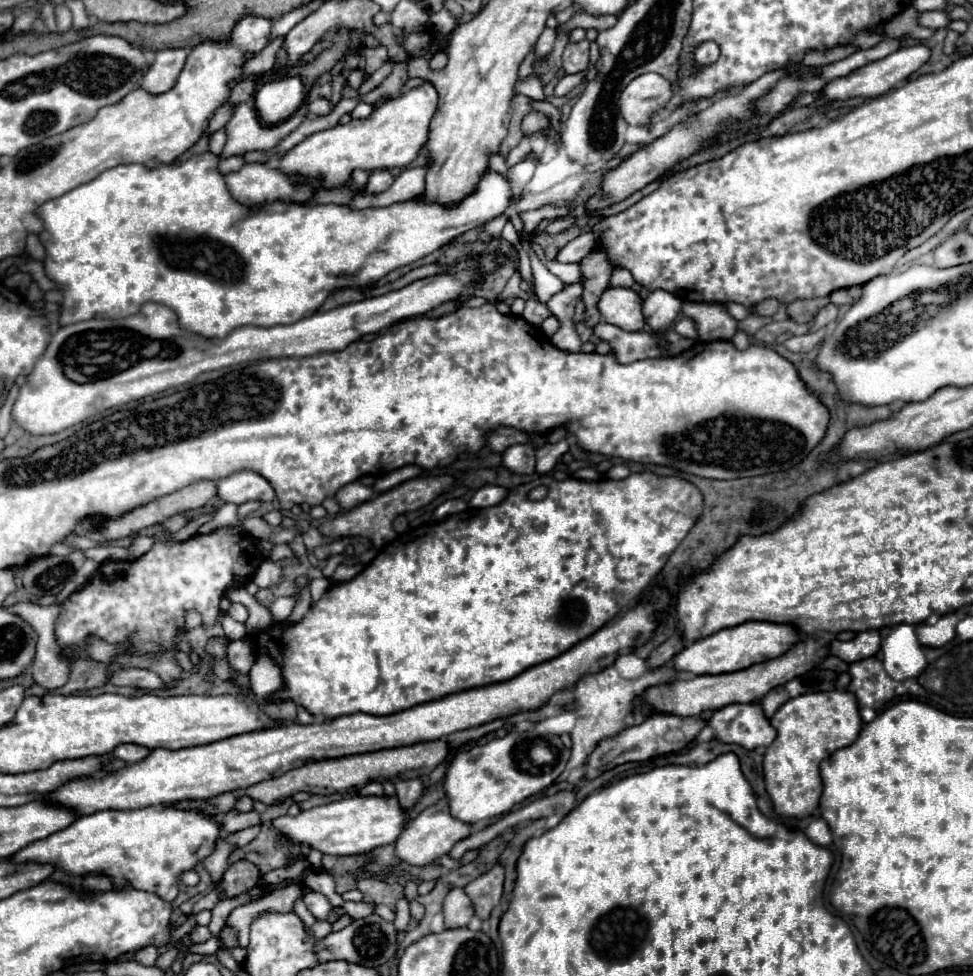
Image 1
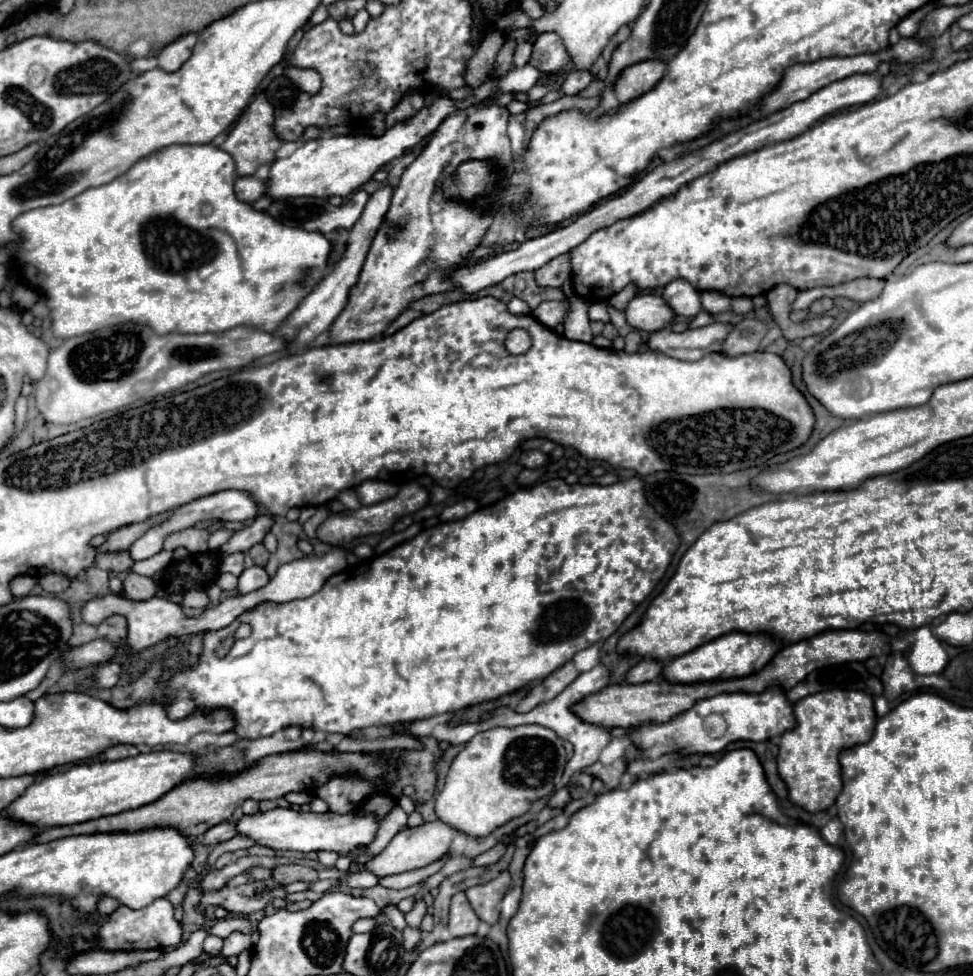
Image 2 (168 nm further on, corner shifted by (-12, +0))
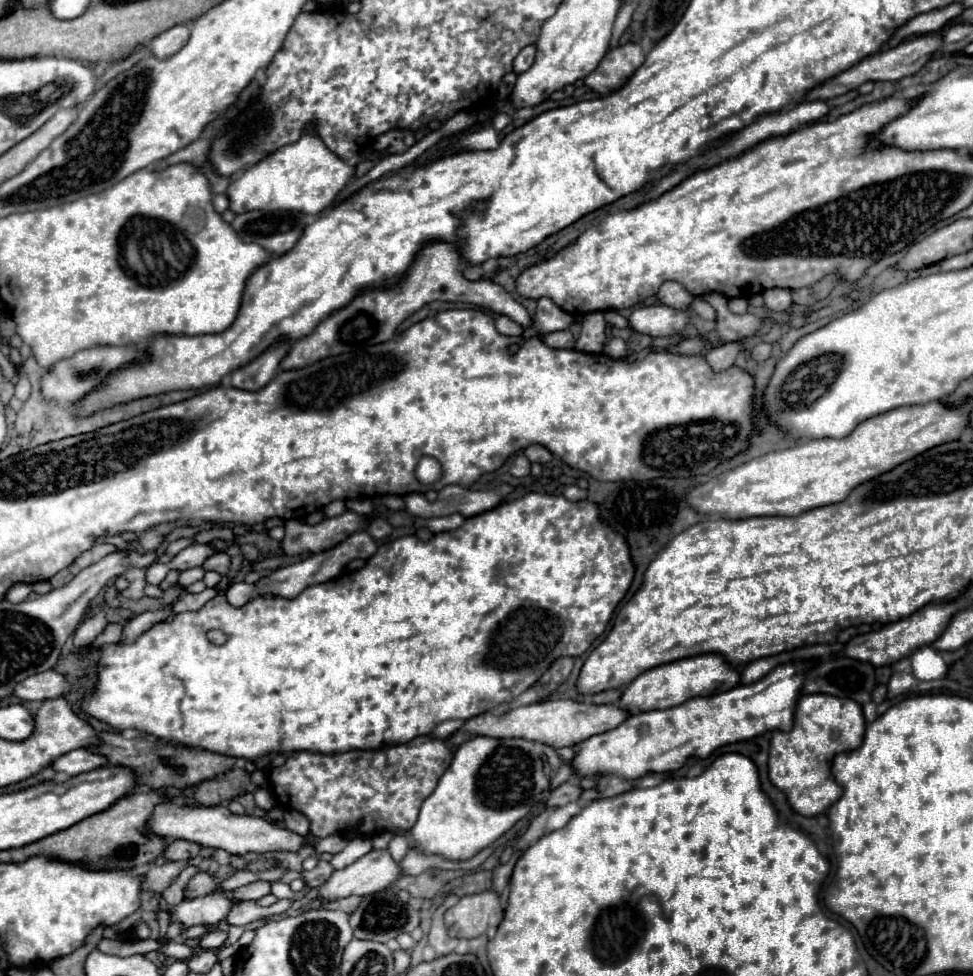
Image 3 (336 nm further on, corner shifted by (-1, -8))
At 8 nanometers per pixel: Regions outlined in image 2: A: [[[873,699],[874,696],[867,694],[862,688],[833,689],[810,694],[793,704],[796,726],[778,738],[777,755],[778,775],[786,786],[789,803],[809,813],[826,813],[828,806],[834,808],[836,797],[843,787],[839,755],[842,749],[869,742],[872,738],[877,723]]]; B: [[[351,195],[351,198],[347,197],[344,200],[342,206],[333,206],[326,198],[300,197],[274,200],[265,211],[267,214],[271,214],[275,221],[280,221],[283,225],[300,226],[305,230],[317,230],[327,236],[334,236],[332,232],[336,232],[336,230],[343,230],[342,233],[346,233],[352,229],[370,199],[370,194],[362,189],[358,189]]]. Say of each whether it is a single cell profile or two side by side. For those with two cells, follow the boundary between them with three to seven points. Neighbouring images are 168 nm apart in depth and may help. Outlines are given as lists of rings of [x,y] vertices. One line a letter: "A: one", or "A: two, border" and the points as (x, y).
A: one
B: one

